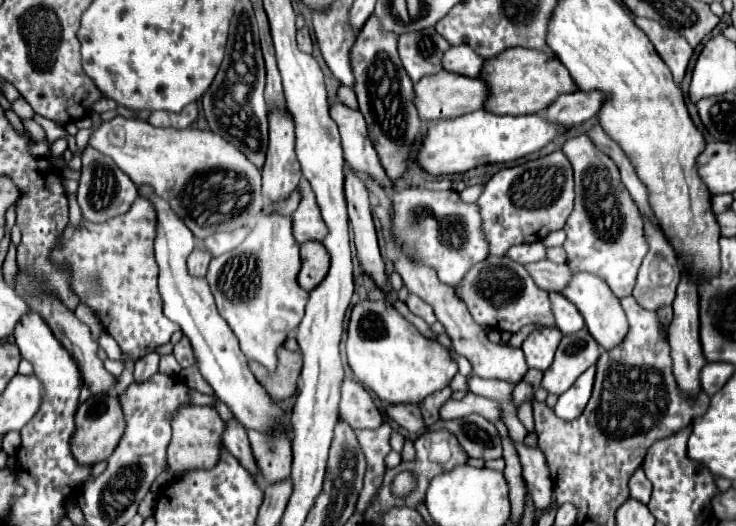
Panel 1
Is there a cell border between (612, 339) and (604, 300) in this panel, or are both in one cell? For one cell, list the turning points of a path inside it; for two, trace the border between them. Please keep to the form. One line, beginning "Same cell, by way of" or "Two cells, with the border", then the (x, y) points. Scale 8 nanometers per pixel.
Same cell, by way of (611, 320)

